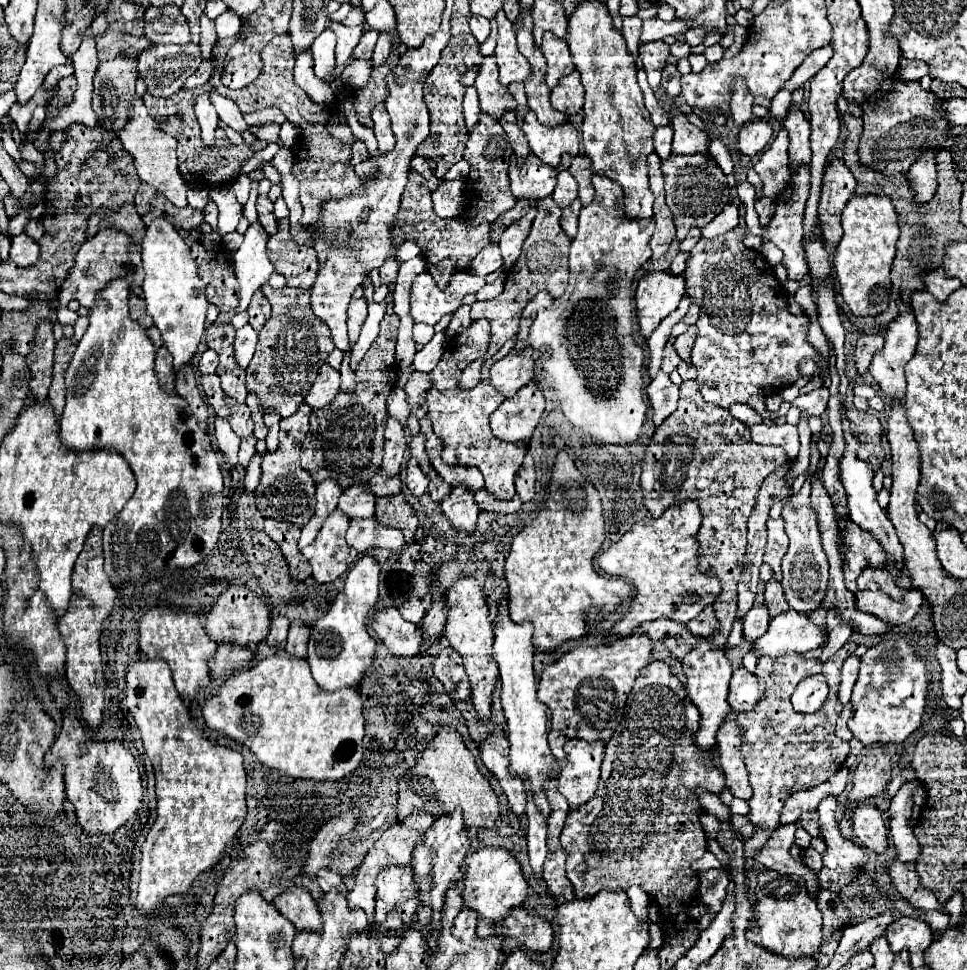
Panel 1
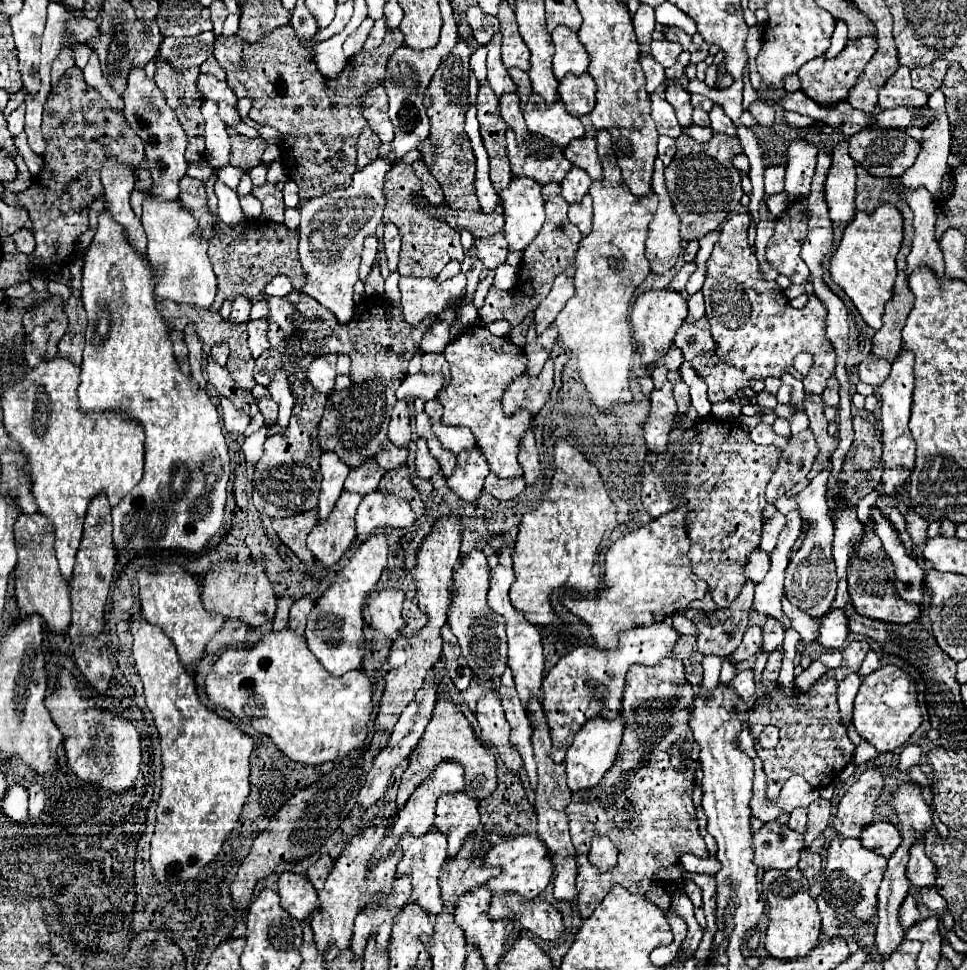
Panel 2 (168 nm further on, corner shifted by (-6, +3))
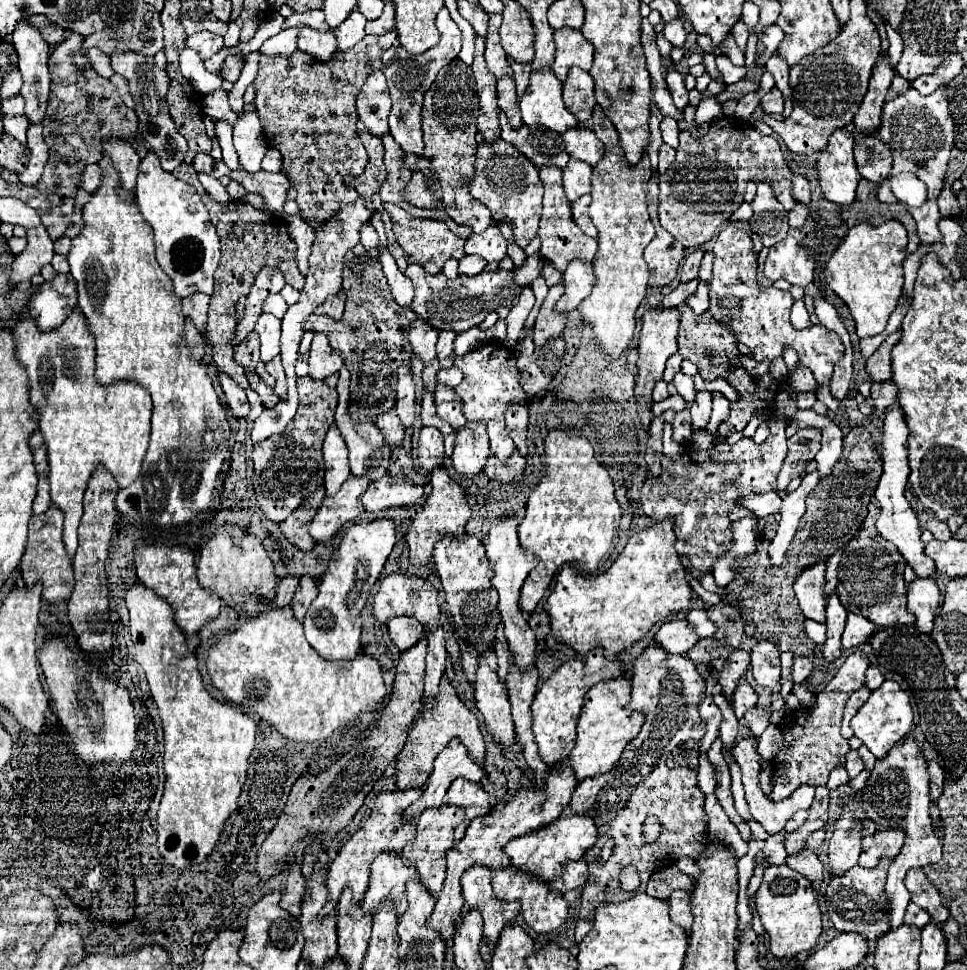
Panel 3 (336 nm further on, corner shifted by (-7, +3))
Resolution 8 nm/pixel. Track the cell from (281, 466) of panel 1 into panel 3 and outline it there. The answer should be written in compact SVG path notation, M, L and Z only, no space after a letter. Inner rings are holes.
M297 377L299 391L299 411L289 427L255 445L253 449L253 489L259 503L259 509L271 521L287 519L309 495L313 495L325 479L323 469L323 453L321 445L327 429L333 423L333 415L337 409L337 391L327 387L323 381L317 383L309 377Z

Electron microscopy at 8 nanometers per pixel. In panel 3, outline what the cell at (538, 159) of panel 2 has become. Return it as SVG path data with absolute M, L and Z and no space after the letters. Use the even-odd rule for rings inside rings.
M499 113L501 121L501 139L511 143L517 151L521 151L537 169L543 165L555 165L563 169L569 161L569 155L563 147L561 137L555 131L549 131L545 127L529 127L523 125L519 129L513 129L505 117L505 113Z

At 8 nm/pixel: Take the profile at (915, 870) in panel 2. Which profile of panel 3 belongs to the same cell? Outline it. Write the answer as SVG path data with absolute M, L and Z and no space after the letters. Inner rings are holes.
M921 869L919 871L909 871L909 875L905 877L905 887L911 893L911 901L917 903L919 907L923 907L925 911L929 911L929 915L933 917L933 921L937 925L943 925L947 921L949 911L941 903L941 893L927 879L927 875Z

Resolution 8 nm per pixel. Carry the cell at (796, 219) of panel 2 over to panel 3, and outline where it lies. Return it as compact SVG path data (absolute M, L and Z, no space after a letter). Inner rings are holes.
M791 227L783 241L769 247L769 255L763 267L767 279L785 279L791 285L799 287L807 287L813 283L815 255L813 251L809 251L809 247L803 245L803 239L803 231Z

